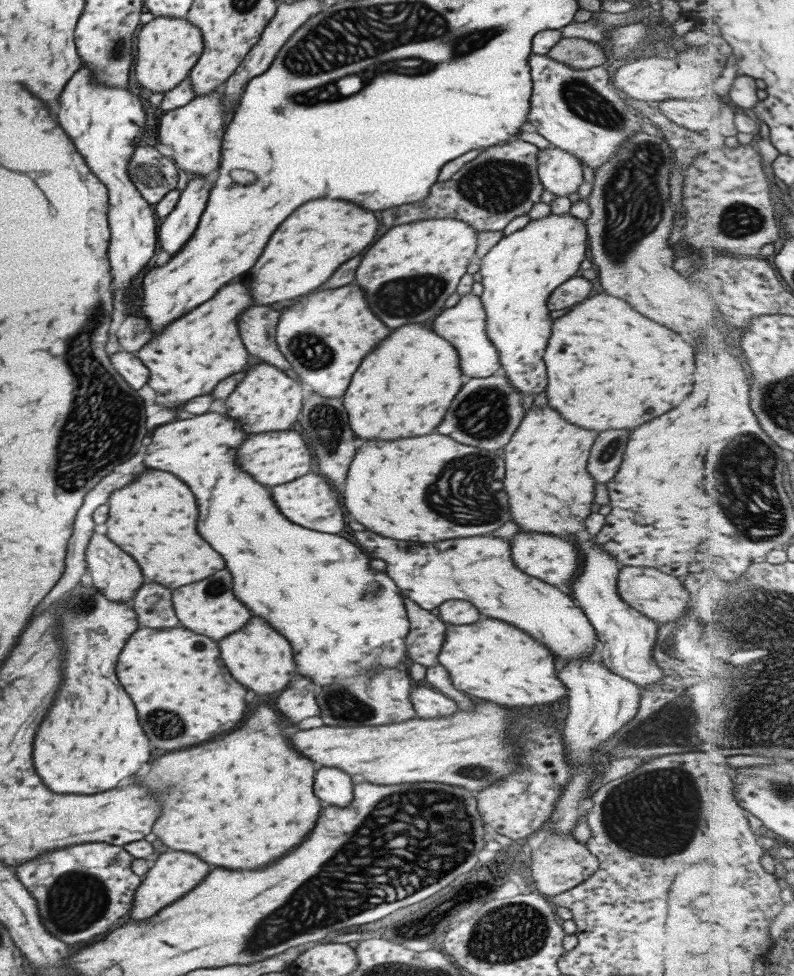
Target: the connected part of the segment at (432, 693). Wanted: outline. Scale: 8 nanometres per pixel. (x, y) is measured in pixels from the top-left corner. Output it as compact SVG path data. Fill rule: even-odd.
M420 687L411 691L409 699L417 718L433 720L433 718L451 716L457 712L458 706L453 704L453 700L449 700L434 688Z

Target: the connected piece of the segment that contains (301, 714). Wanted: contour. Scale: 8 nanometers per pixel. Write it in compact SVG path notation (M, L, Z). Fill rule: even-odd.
M293 688L283 690L275 700L275 708L291 724L297 724L305 718L311 718L311 716L319 714L319 706L315 704L315 696L305 688L301 688L301 690L293 690Z

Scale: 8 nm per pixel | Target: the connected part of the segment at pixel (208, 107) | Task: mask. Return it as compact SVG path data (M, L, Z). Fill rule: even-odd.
M221 87L216 89L211 94L205 94L205 96L194 96L185 106L175 108L173 110L164 112L159 118L157 124L157 142L167 146L173 156L173 162L180 175L183 172L189 174L189 176L199 176L199 178L206 178L217 170L220 160L221 152L221 139L222 139L222 126L223 117L225 114L221 112Z

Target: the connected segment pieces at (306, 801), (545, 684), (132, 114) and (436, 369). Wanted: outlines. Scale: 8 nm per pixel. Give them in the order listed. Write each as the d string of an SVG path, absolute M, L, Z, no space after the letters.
M259 706L253 716L249 716L243 726L227 736L223 736L221 740L213 740L213 742L207 742L207 744L201 744L197 748L191 748L191 750L181 750L181 752L167 752L163 756L159 756L153 764L150 765L148 773L141 776L134 776L135 782L139 785L151 786L151 793L153 790L159 790L159 798L161 800L161 810L159 810L159 816L155 818L153 822L152 833L156 838L159 838L165 846L169 846L169 850L179 850L179 852L189 852L189 854L195 854L199 860L203 862L209 862L213 866L221 866L221 868L227 868L227 870L255 870L257 866L271 866L275 860L281 858L283 852L289 852L293 850L297 844L301 844L305 840L305 836L313 830L313 822L317 820L319 816L319 810L321 810L321 803L313 794L311 794L311 784L313 784L313 776L315 776L315 768L313 764L309 764L309 760L297 756L293 750L289 750L289 744L285 740L285 736L281 734L281 724L283 724L283 718L279 714L275 714L271 708L265 708L265 706Z
M487 618L469 626L447 626L437 660L449 672L449 678L459 692L499 706L531 708L557 702L565 696L564 685L555 676L553 653L499 620Z
M81 66L77 72L73 72L59 96L57 124L63 128L87 168L105 185L110 232L107 258L111 266L111 292L121 292L127 296L135 276L143 266L147 266L154 251L158 250L153 206L143 200L140 192L133 187L127 172L127 163L136 148L135 144L145 130L141 102L128 90L93 82L89 68Z
M407 324L361 360L345 390L343 406L355 438L413 438L431 434L461 386L455 348L421 324Z

